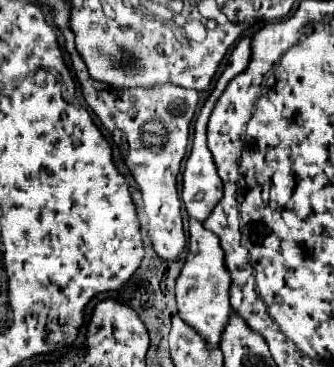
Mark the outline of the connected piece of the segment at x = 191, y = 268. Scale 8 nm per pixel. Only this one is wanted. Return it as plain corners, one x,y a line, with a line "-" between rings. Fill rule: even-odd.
189,219
189,253
185,259
185,265
181,269
181,275
177,279
175,295
177,295
177,309
183,321
191,325
209,347
219,347
221,333
229,321
231,305
229,305
229,271
223,261
223,251
217,241
215,233
209,233
199,221

